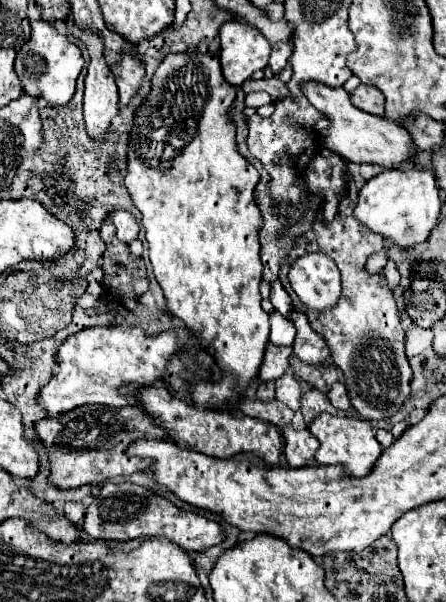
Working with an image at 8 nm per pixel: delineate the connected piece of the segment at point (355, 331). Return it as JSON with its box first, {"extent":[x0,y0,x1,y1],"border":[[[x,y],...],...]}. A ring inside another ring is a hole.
{"extent":[293,194,411,420],"border":[[[343,194],[339,198],[337,216],[329,224],[323,222],[319,208],[313,228],[293,242],[293,250],[323,252],[331,260],[335,260],[337,268],[341,270],[343,292],[339,302],[323,312],[311,308],[305,308],[303,312],[309,316],[313,330],[325,336],[331,358],[343,372],[343,382],[347,386],[351,406],[365,420],[387,420],[411,394],[411,366],[403,348],[405,332],[397,316],[399,310],[393,300],[393,292],[387,288],[387,282],[381,274],[371,276],[365,270],[367,258],[383,248],[383,236],[361,226],[353,216],[353,208],[355,206],[349,194]]]}

